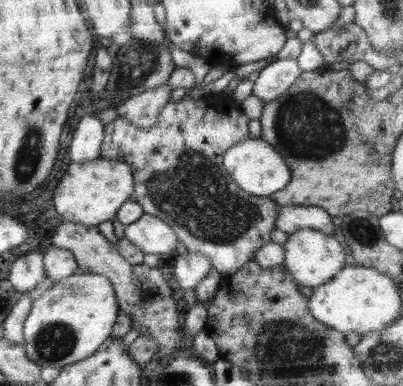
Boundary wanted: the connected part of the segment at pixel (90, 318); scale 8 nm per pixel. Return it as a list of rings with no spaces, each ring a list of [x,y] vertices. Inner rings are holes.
[[[70,275],[34,299],[32,310],[24,322],[26,355],[40,368],[52,365],[60,369],[81,362],[110,337],[119,311],[114,286],[104,275]]]

